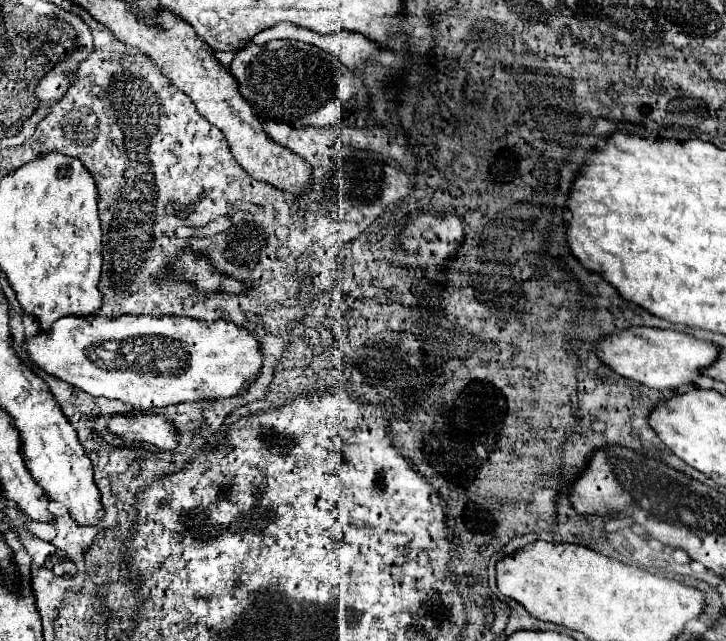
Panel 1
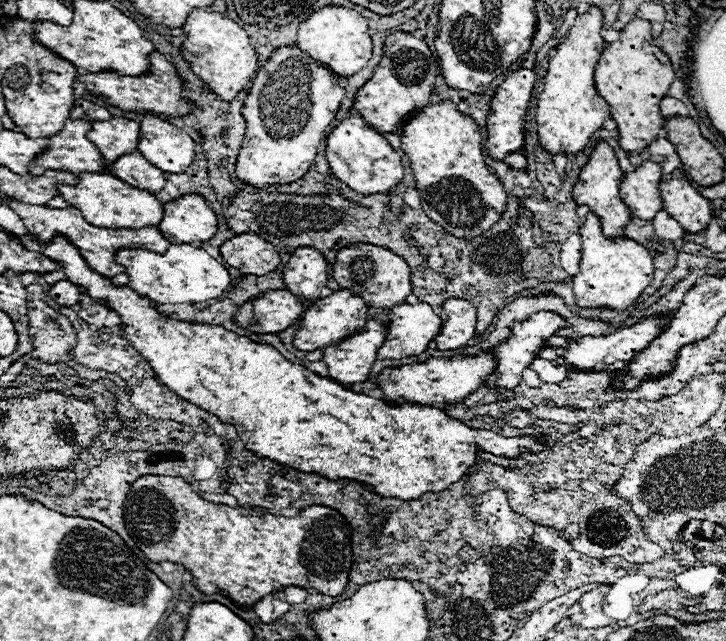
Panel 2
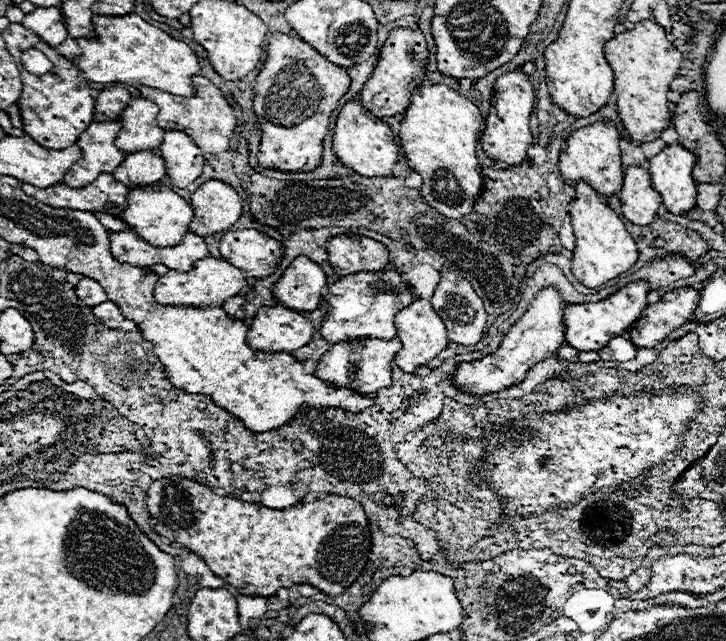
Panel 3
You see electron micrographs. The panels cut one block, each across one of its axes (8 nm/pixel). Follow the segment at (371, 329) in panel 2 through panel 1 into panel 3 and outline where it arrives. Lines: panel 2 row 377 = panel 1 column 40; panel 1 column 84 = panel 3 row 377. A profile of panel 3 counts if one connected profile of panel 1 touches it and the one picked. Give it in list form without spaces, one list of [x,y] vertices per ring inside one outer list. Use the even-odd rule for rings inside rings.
[[[362,338],[354,342],[336,342],[320,360],[314,374],[332,388],[348,388],[358,394],[372,394],[380,388],[390,388],[392,384],[392,362],[400,352],[402,344],[398,338],[394,340],[378,340],[378,338]]]

